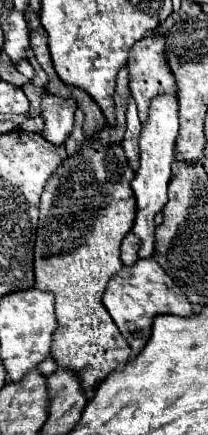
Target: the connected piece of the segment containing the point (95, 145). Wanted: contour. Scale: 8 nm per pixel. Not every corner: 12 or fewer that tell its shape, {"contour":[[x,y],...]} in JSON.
{"contour":[[119,145],[47,179],[33,261],[51,357],[91,393],[131,349],[103,307],[135,219]]}

